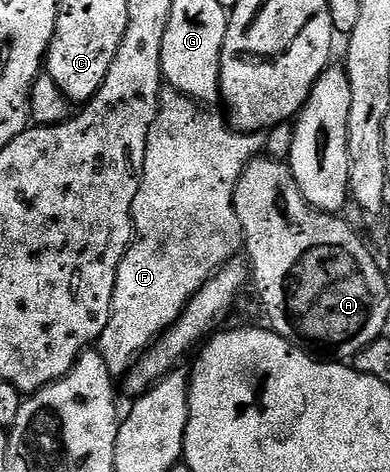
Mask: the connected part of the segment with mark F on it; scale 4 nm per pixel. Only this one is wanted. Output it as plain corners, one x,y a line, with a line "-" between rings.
165,89
161,92
161,104
157,106
157,116
151,125
151,133
147,137
147,157
145,158
145,172
141,174
139,181
139,193
135,193
133,202
133,244
127,249
123,261
119,265
119,273
115,277
115,293
113,294
113,308
111,317
107,321
107,329
103,329
99,340
99,350
103,361
107,361
107,369
111,369
114,377
124,377
129,374
134,363
176,323
185,307
197,296
197,291
203,289
203,285
224,263
230,263
232,259
238,258
243,247
241,238
241,226
239,217
235,213
233,194
237,188
239,177
247,169
252,159
258,158
266,150
267,139
261,133
242,133
234,129
228,118
220,110
210,109
208,106
195,103
186,95
181,95
172,89

